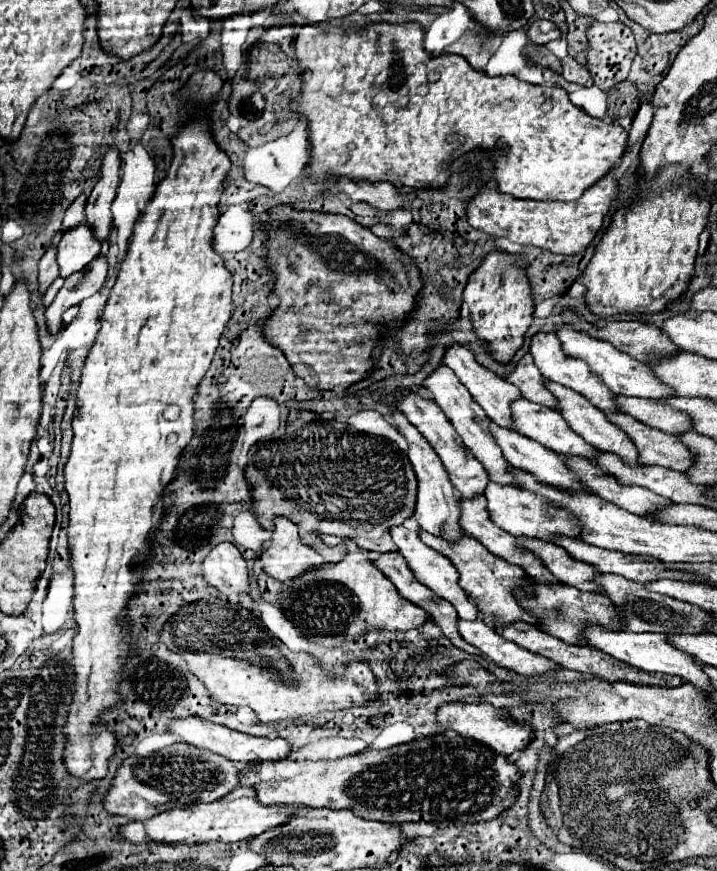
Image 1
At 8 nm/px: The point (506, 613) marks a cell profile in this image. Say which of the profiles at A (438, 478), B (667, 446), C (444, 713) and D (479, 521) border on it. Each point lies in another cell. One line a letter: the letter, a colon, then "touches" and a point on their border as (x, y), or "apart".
A: touches (440, 536)
B: apart
C: apart
D: touches (496, 555)

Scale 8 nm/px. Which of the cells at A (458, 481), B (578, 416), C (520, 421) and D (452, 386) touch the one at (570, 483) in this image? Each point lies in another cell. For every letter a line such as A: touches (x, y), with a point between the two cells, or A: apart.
A: apart
B: apart
C: touches (537, 442)
D: touches (497, 445)

